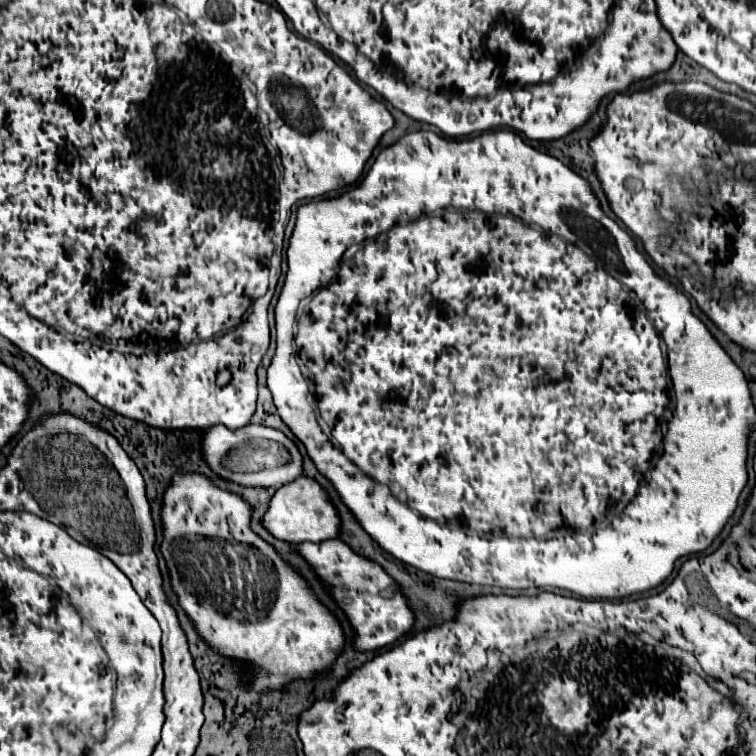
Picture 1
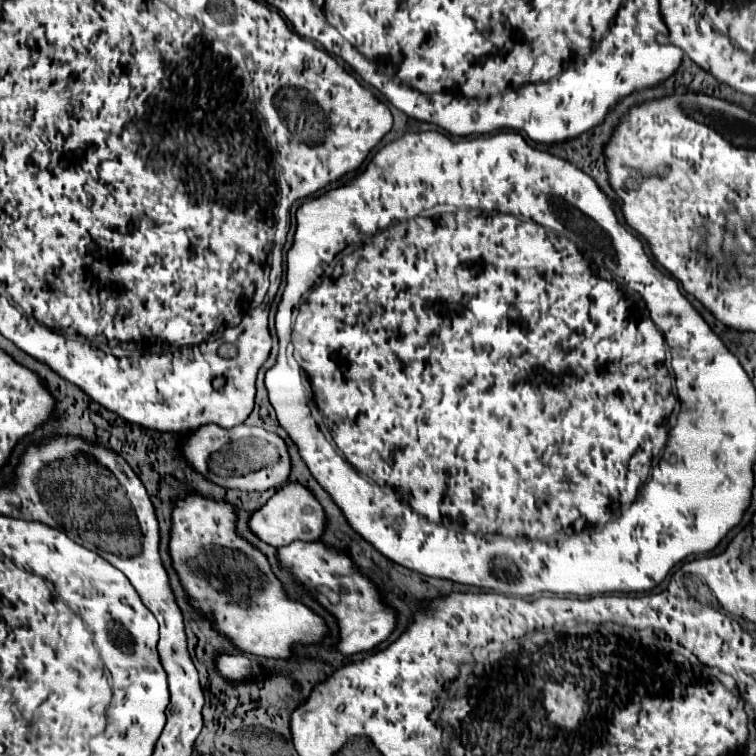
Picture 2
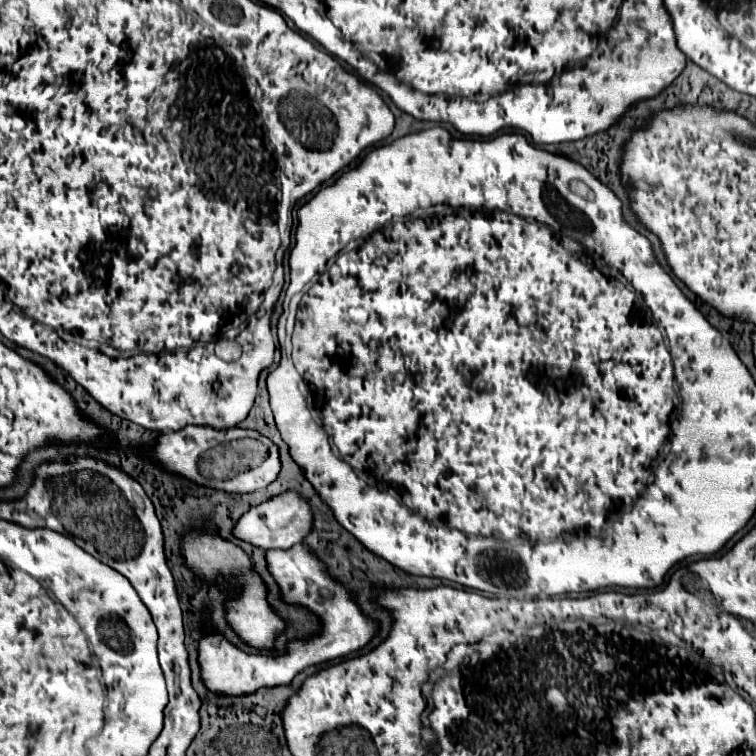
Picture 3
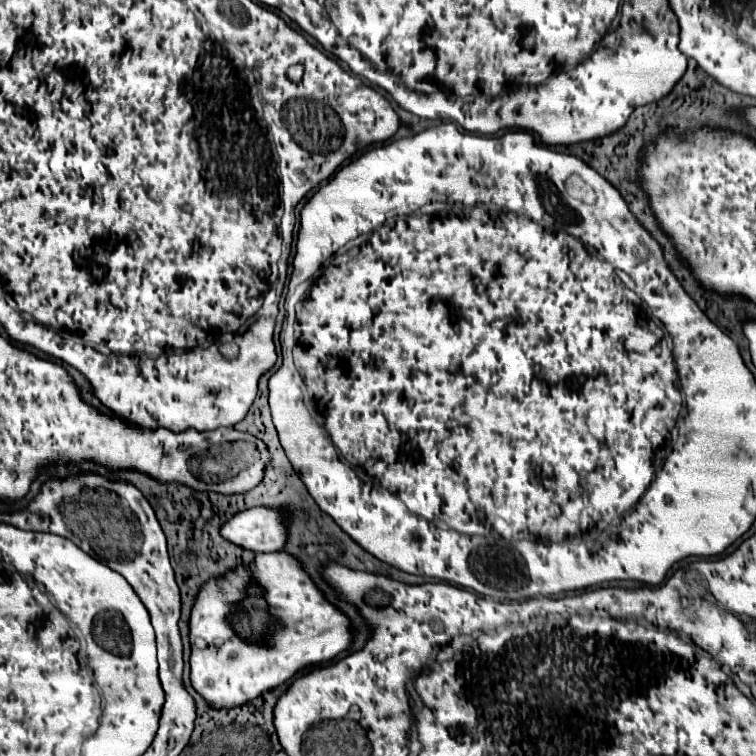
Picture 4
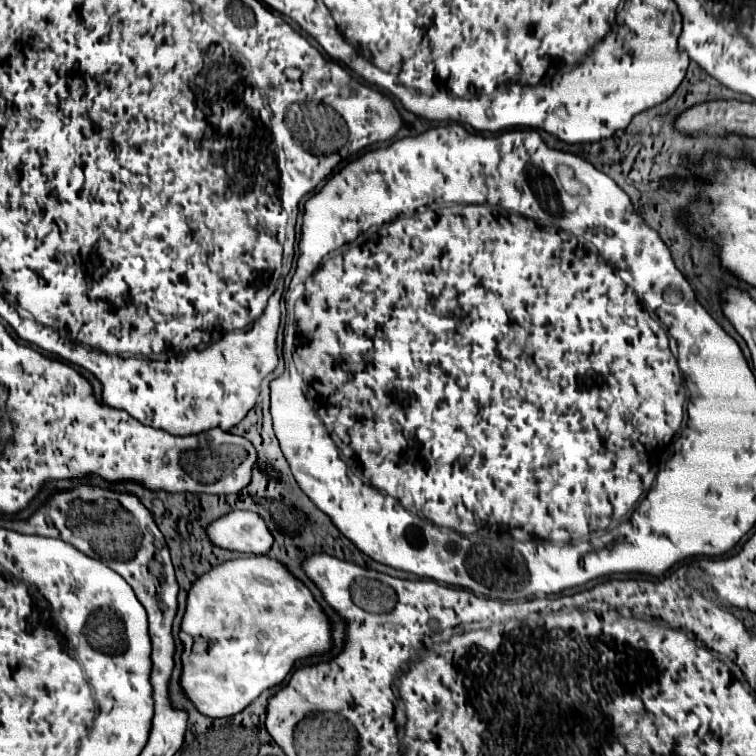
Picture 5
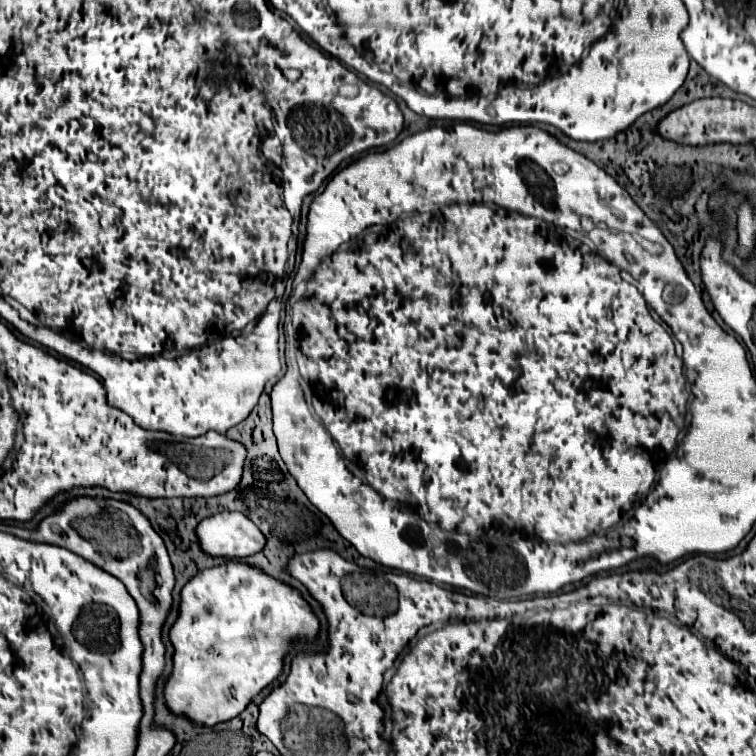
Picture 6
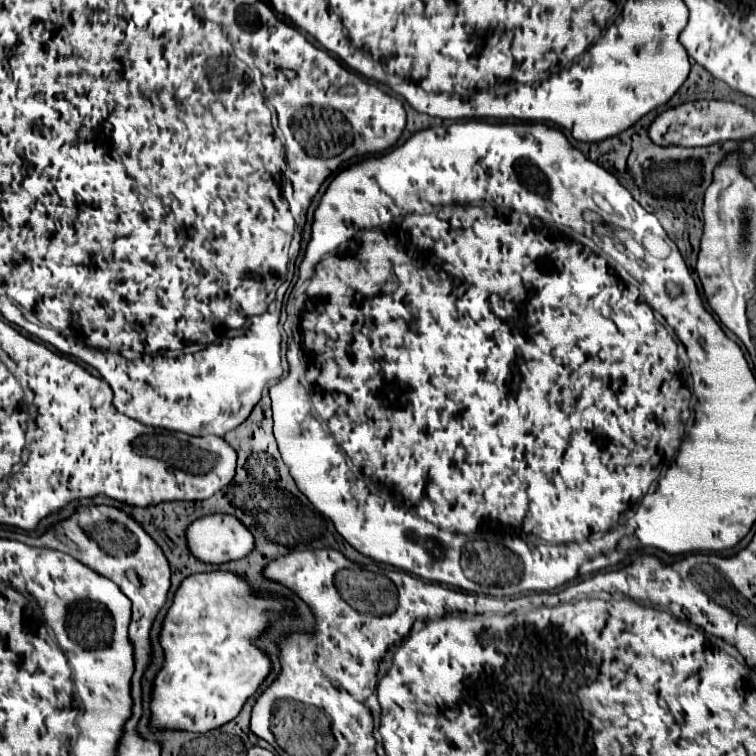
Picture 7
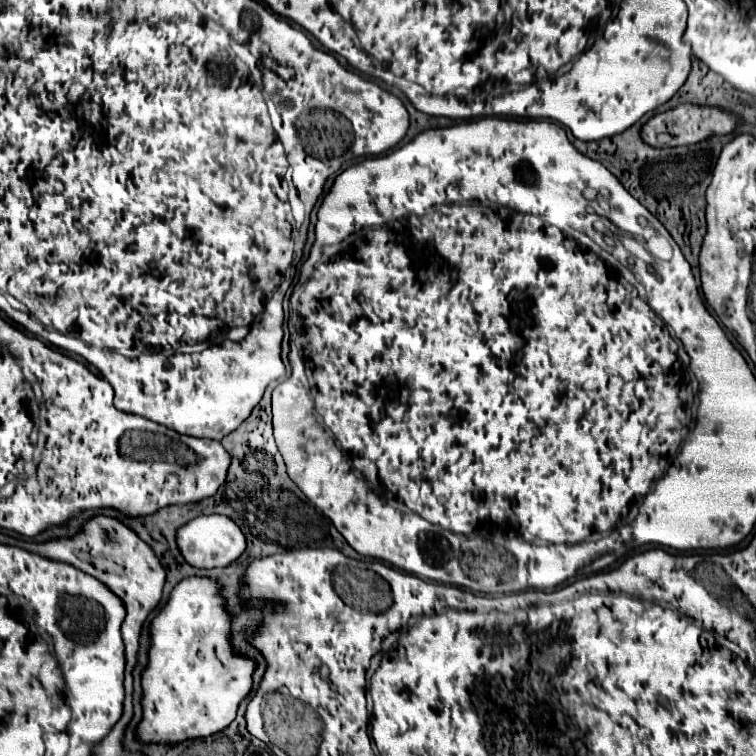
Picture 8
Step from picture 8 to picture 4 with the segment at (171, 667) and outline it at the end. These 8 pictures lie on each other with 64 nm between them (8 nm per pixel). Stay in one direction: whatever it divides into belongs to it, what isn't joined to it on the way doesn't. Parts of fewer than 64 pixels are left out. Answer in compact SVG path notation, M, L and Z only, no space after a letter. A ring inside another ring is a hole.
M284 552L256 554L256 558L250 564L240 564L234 570L226 572L224 576L210 578L210 582L202 584L200 592L194 598L192 610L190 610L188 628L190 628L188 632L190 636L190 684L214 710L244 706L246 702L258 698L262 692L284 684L300 668L332 660L334 656L344 652L352 642L348 618L340 610L336 610L330 602L326 602L322 592L314 586L308 574L300 568L298 560ZM250 582L258 584L264 590L268 614L274 616L274 622L268 628L268 634L262 636L260 642L246 642L230 628L230 614L234 612L234 606L248 596Z

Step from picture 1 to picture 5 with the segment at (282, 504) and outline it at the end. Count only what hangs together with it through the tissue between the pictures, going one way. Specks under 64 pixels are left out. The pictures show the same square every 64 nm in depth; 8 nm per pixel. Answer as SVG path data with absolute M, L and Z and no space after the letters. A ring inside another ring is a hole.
M232 510L206 526L208 540L230 552L244 554L266 554L272 546L272 534L264 520L254 512Z

